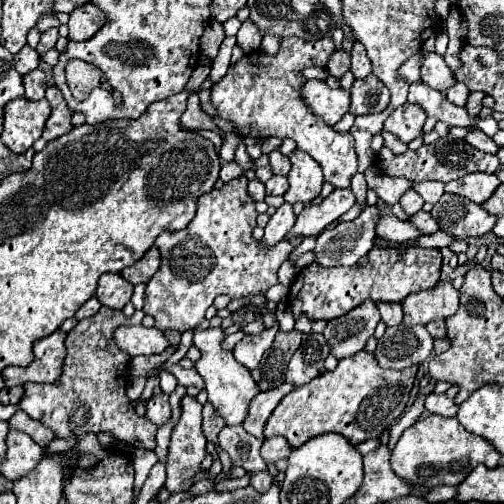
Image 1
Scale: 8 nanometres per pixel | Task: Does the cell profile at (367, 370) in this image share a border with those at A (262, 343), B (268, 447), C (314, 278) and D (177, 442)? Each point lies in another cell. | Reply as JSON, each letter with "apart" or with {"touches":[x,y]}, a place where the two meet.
{"A":"apart","B":{"touches":[282,437]},"C":"apart","D":"apart"}

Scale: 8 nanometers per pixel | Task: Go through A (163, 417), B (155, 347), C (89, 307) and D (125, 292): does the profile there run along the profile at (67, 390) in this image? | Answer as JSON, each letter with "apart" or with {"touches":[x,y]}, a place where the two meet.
{"A":{"touches":[151,421]},"B":{"touches":[116,344]},"C":{"touches":[91,315]},"D":{"touches":[111,307]}}

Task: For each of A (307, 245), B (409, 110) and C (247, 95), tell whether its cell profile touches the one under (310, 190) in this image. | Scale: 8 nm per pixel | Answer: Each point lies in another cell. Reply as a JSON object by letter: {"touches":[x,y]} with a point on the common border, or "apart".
{"A":"apart","B":"apart","C":{"touches":[313,160]}}

